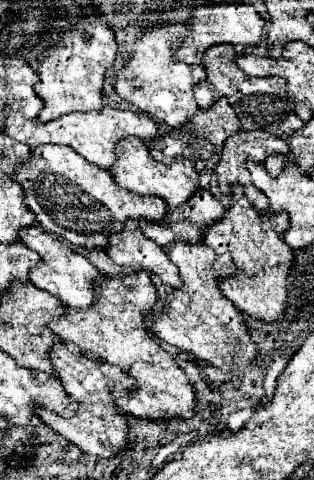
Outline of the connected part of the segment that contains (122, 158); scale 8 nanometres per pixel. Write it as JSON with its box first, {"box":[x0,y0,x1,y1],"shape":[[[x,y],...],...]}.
{"box":[110,138,202,208],"shape":[[[126,138],[126,140],[120,142],[118,162],[110,172],[116,178],[120,188],[126,188],[126,190],[130,190],[134,194],[140,194],[140,196],[158,196],[168,204],[168,208],[184,206],[184,202],[188,202],[192,198],[192,194],[196,194],[196,190],[202,190],[200,176],[198,176],[194,164],[190,160],[176,158],[168,166],[162,164],[162,162],[156,162],[150,156],[148,148],[136,138]]]}

